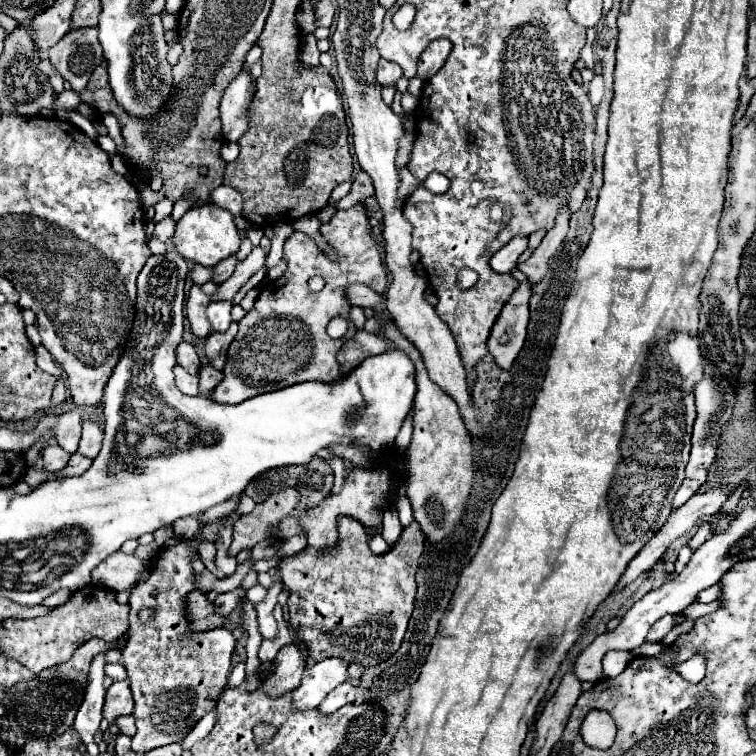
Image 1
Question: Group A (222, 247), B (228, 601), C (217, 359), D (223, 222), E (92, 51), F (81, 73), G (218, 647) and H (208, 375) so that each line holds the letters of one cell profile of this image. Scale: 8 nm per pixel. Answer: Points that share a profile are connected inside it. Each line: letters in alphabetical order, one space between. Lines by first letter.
A D
B
C
E F
G
H

